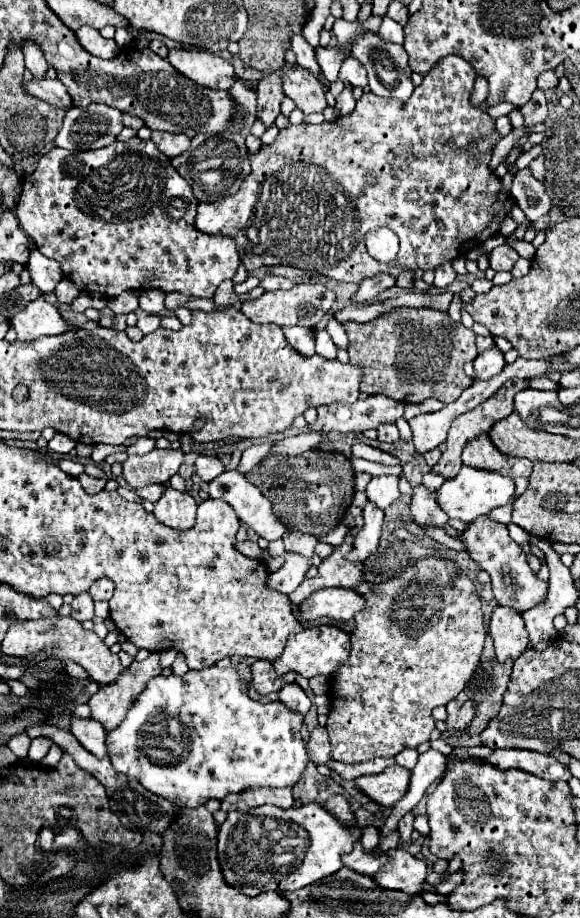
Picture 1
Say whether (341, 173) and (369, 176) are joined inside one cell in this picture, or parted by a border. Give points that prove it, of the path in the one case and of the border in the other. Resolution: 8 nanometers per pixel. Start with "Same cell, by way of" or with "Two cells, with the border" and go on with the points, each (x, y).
Same cell, by way of (356, 172)

